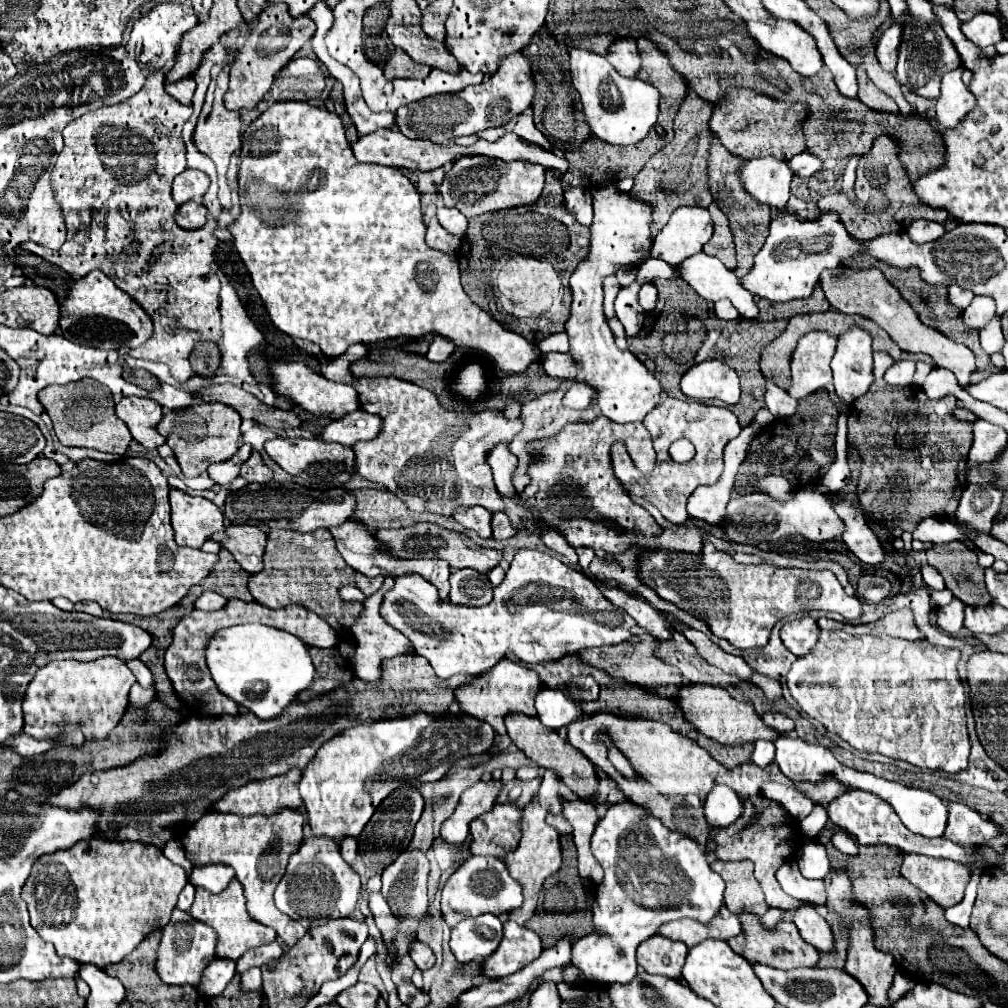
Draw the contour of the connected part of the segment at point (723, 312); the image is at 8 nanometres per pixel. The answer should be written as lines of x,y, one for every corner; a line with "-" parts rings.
719,300
719,302
715,302
715,314
723,320
740,317
739,312
735,310
735,306
733,306
729,300

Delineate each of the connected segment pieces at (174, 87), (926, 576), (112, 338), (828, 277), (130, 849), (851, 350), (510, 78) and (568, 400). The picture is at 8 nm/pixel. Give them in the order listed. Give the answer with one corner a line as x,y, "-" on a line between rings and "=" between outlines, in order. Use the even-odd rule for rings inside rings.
185,78
185,80
179,80
177,84
167,84
165,90
177,102
191,104
191,98
193,98
193,92
195,92
195,80
193,78
=
923,566
921,568
921,572
923,572
923,580
925,580
925,584
929,586
929,588
933,588
933,590
943,590
945,588
945,582
943,582
943,578
939,576
939,572
933,568
933,566
=
101,270
77,280
61,304
61,330
67,340
101,350
139,348
153,334
151,316
=
841,266
837,270
823,272
821,274
821,286
823,286
823,292
825,292
829,304
835,310
845,312
845,314
861,314
861,316
871,318
905,352
929,354
929,356
933,356
937,366
951,370
963,386
970,383
971,374
975,370
975,354
967,346
945,338
935,328
921,324
917,314
913,312
913,308
901,298
897,288
891,282
887,282
885,276
879,270
871,268
871,270
859,270
857,272
857,270
851,270
849,266
=
91,838
71,850
41,856
21,898
27,902
33,928
55,946
59,956
103,968
129,956
147,934
165,928
185,884
185,870
169,862
153,844
=
851,328
839,338
833,362
835,392
853,404
863,396
873,382
873,358
871,358
871,336
861,328
=
515,52
505,56
499,64
499,70
485,78
479,86
467,86
461,92
429,96
425,100
407,104
397,110
397,126
409,138
425,138
431,142
443,144
445,140
453,140
457,136
477,134
487,128
497,128
507,124
511,118
521,114
531,106
535,96
535,80
531,62
523,52
=
573,380
567,394
563,396
563,406
567,408
575,408
575,410
583,410
589,404
593,404
597,398
597,388
583,382
583,380

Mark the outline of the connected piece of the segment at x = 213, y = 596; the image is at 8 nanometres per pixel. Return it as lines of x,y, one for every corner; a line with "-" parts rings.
203,592
203,594
197,598
195,608
197,608
197,610
217,610
217,608
221,608
225,602
227,602
227,598
219,596
217,592

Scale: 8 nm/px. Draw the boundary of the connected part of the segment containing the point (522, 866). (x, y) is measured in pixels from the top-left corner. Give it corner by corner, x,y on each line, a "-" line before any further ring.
545,770
543,780
541,780
541,788
539,794
535,796
535,800
531,804
527,804
523,808
523,816
521,816
521,838
519,844
513,850
505,850
503,852
503,862
509,870
509,874
521,884
523,888
523,906
509,912
507,920
517,922
517,924
525,924
537,910
537,894
545,882
547,876
551,876
553,872
557,872
561,868
561,850
559,850
559,832
551,826
545,824
545,816
551,810
553,804
557,804
555,800
561,800
561,794
557,790
557,774
553,770

